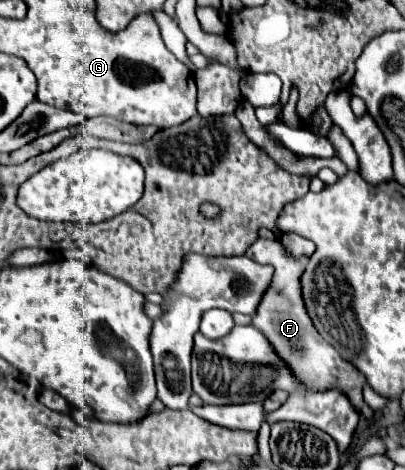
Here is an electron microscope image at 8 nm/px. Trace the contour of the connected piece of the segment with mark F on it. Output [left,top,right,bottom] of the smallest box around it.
[246,238,374,420]

